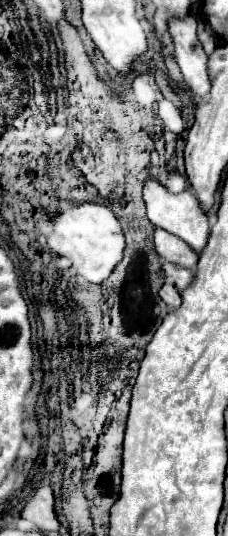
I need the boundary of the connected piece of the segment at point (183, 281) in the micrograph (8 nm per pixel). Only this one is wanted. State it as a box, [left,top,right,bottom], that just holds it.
[164,262,194,290]

